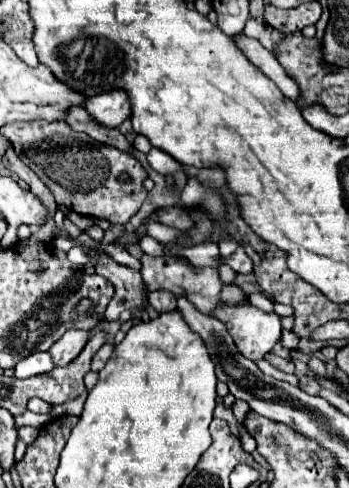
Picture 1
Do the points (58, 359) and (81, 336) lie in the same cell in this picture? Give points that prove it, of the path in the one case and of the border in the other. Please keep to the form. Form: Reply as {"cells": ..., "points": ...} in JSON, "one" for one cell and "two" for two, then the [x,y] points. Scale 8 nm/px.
{"cells":"one","points":[[57,351]]}

